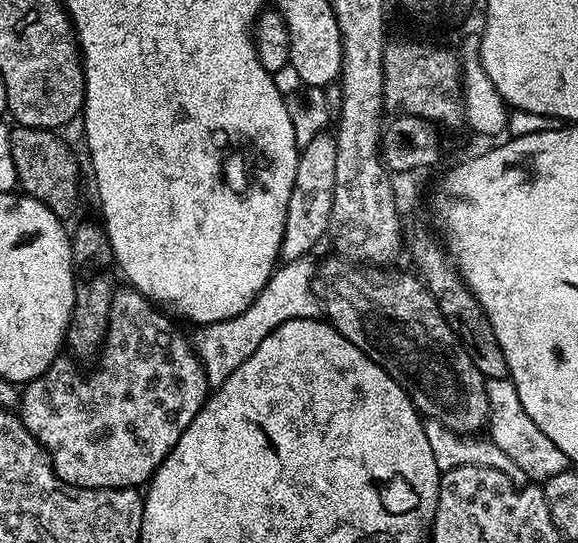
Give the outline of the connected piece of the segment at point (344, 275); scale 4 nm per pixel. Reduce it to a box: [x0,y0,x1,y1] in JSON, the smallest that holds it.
[315,258,489,434]

